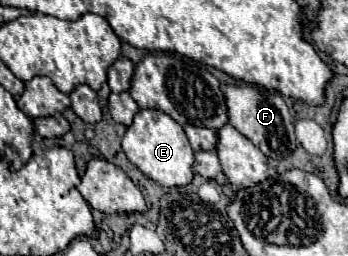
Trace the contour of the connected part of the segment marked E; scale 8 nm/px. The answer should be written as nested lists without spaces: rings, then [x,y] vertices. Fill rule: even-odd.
[[[139,110],[135,122],[127,128],[123,136],[123,150],[129,162],[133,162],[145,176],[149,176],[165,188],[187,186],[193,180],[195,152],[187,142],[183,128],[161,110]]]

